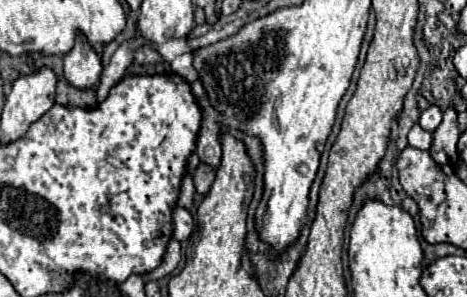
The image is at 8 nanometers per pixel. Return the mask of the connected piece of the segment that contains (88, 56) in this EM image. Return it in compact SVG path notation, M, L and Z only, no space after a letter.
M78 35L72 51L64 55L64 77L82 91L96 89L102 79L102 61L84 35Z

